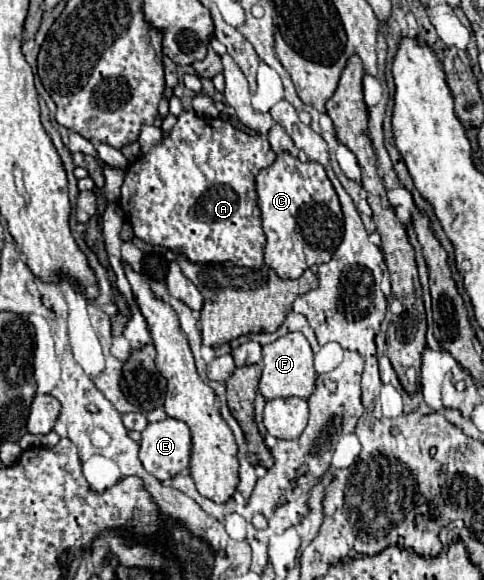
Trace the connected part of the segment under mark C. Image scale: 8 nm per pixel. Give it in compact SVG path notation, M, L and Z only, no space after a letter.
M288 151L278 153L276 161L256 175L256 205L260 209L260 221L266 235L264 263L274 269L280 279L298 279L306 269L328 263L338 243L342 241L344 215L340 201L330 179L326 177L324 167L316 161L300 161Z

